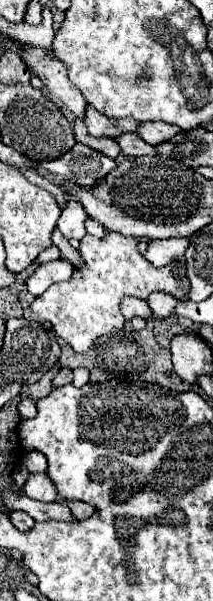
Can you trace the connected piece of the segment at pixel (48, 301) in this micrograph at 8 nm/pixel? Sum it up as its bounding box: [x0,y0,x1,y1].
[31,232,189,352]

